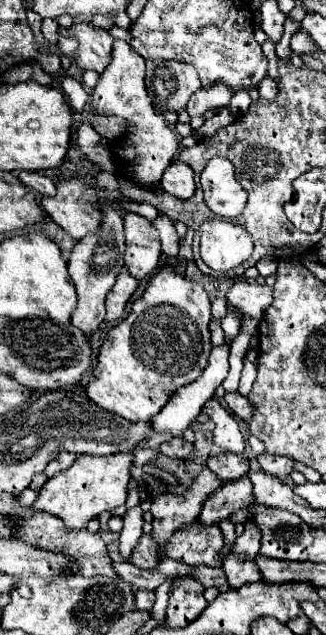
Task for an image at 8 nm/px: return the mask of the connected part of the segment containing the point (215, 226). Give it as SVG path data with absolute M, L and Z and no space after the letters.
M208 218L200 230L200 254L214 272L234 270L252 256L254 242L244 226Z

